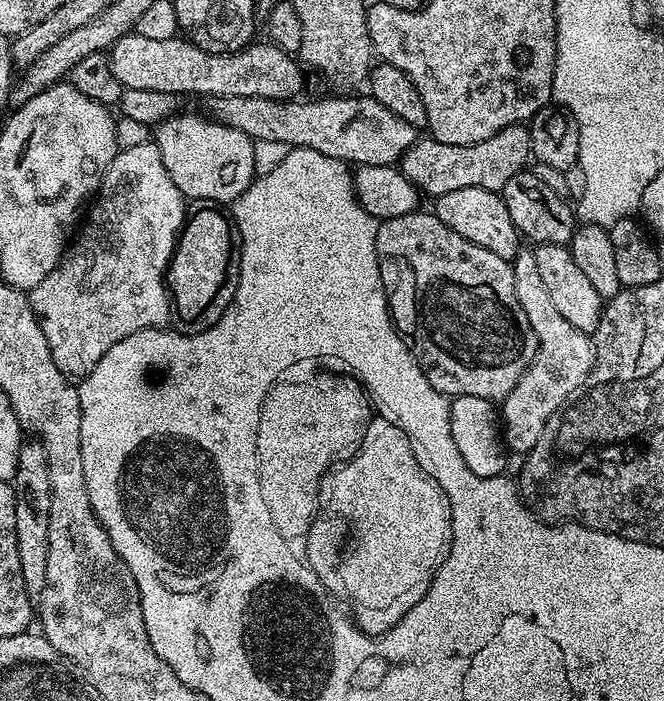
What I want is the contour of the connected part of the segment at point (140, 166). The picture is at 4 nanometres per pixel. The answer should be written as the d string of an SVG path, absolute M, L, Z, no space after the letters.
M155 143L132 144L129 148L121 147L117 151L115 158L112 159L106 170L104 180L100 183L99 193L87 213L78 235L71 241L64 257L60 259L59 266L50 270L50 274L46 274L46 278L42 278L42 282L38 282L38 286L34 286L30 290L32 309L42 326L42 334L46 334L46 342L50 342L50 354L54 354L54 362L58 366L58 370L88 372L88 368L92 368L92 364L96 364L96 356L100 356L100 352L104 352L104 348L108 348L108 344L112 344L112 340L120 340L120 336L128 336L128 332L132 332L132 328L144 328L144 324L149 324L152 328L163 329L169 323L170 297L166 287L166 273L168 263L172 261L172 252L176 249L176 241L180 239L180 229L184 227L186 219L184 204L186 205L186 198L180 193L178 186L174 186L170 174L166 174L166 166L162 166L162 154L156 148Z

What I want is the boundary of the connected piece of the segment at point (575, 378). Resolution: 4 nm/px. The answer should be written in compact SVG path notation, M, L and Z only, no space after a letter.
M531 250L520 251L511 261L511 266L518 300L522 302L536 335L536 357L514 390L510 390L508 397L502 401L502 435L511 451L513 448L519 454L527 454L532 451L538 438L542 438L546 422L550 422L552 415L587 384L588 375L596 364L596 350L589 333L574 330L574 326L570 326L570 322L558 314L546 285L538 275L538 265Z

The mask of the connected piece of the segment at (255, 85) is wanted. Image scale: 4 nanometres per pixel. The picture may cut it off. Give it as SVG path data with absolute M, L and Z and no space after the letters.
M129 34L113 44L107 58L113 78L123 89L165 91L179 98L237 96L289 101L299 97L299 92L304 88L305 73L297 57L291 52L283 52L271 42L263 43L253 42L239 52L207 52L179 35L151 39Z

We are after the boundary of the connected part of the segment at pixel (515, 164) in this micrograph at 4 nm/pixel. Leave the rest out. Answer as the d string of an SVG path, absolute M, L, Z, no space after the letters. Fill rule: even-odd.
M524 124L508 126L494 134L494 138L486 138L486 142L474 142L470 146L450 146L431 138L420 138L405 150L398 163L400 172L425 197L435 198L442 194L450 194L450 190L463 190L466 186L478 186L482 190L500 192L514 178L514 174L525 171L529 167L532 156L532 143L528 128Z

